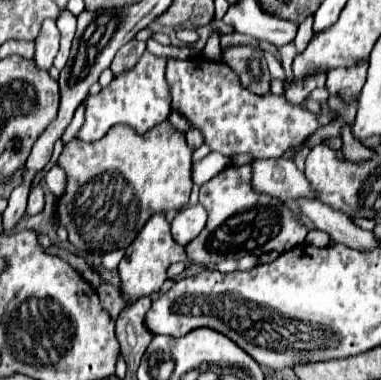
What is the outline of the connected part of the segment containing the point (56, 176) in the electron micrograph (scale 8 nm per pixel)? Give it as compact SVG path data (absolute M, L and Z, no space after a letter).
M59 165L51 167L51 171L49 171L47 175L43 175L43 179L45 179L45 183L47 183L47 187L51 189L51 193L53 193L53 195L59 195L59 197L63 197L63 195L65 195L67 175L65 175L65 171L63 171Z

